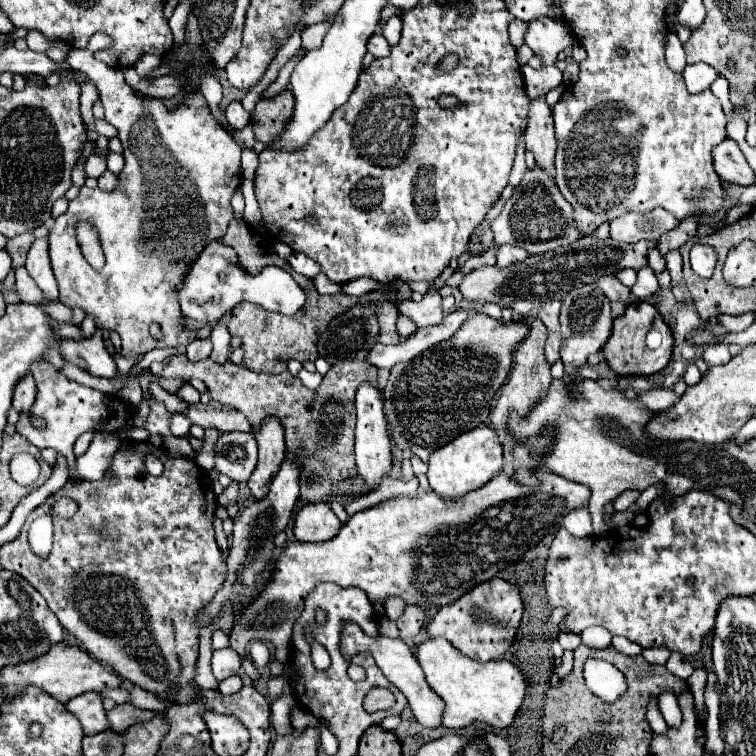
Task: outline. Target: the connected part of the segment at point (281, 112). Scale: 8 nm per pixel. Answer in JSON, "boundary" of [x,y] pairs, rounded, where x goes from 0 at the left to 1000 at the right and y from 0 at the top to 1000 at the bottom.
{"boundary":[[[374,119],[364,130],[356,132],[343,132],[335,148],[335,172],[337,183],[348,190],[358,190],[374,172],[377,164],[388,153],[388,122]]]}

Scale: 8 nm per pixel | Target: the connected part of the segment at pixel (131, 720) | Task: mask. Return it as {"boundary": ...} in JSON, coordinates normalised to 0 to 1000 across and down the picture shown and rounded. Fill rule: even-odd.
{"boundary":[[[155,931],[147,942],[142,942],[144,952],[147,952],[147,963],[155,968],[165,968],[171,960],[181,958],[181,955],[192,955],[200,952],[205,947],[205,942],[200,939],[184,939],[176,931]]]}

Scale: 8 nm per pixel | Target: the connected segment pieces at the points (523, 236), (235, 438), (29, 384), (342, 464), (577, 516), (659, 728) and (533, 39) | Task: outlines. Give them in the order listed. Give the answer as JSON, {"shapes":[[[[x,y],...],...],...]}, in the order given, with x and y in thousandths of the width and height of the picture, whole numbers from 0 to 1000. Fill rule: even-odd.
{"shapes":[[[[716,222],[694,228],[692,241],[681,249],[676,265],[668,270],[668,275],[657,286],[657,291],[649,296],[649,304],[652,304],[652,312],[655,312],[652,315],[655,329],[646,331],[634,340],[624,339],[623,343],[620,341],[615,347],[612,356],[602,358],[589,377],[606,380],[611,373],[607,370],[612,370],[624,356],[636,351],[655,351],[656,331],[665,323],[687,325],[687,328],[697,331],[700,336],[718,336],[724,331],[734,331],[734,328],[739,328],[745,323],[758,323],[761,317],[766,317],[766,307],[763,307],[758,286],[755,286],[755,270],[742,259],[734,241]],[[622,347],[624,356],[622,354]]],[[[329,571],[292,574],[287,582],[284,622],[311,638],[327,638],[340,616],[340,582]]],[[[30,497],[25,503],[25,508],[20,508],[20,519],[17,519],[17,540],[22,545],[38,545],[41,534],[46,532],[49,524],[49,513],[46,513],[46,503],[44,497]]],[[[242,468],[226,471],[221,481],[202,479],[197,487],[205,497],[253,503],[263,500],[271,505],[279,526],[290,534],[306,537],[327,550],[337,569],[345,566],[351,553],[366,553],[377,569],[380,603],[396,608],[398,619],[398,651],[396,661],[401,667],[411,664],[438,664],[451,656],[448,640],[472,627],[470,601],[467,601],[467,571],[470,571],[470,519],[478,508],[499,508],[499,487],[491,487],[483,476],[454,476],[440,481],[419,516],[409,516],[385,492],[372,495],[343,495],[332,492],[321,481],[308,481],[306,476],[287,481],[279,474],[253,481]]],[[[778,671],[753,677],[745,685],[745,696],[761,710],[779,710],[784,706],[783,685]]],[[[864,925],[856,935],[854,950],[864,968],[869,971],[881,971],[885,967],[880,952],[870,935],[870,926]]],[[[713,24],[700,29],[700,40],[694,45],[694,58],[718,79],[718,87],[729,87],[737,82],[737,71],[761,56],[755,40],[747,29],[731,24]]]]}

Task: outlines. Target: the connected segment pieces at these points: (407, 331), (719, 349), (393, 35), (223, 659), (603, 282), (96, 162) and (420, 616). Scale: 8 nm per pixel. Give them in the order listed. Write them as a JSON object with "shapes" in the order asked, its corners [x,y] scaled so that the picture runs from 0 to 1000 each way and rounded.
{"shapes":[[[[528,418],[528,423],[525,423],[525,442],[530,444],[528,450],[533,452],[533,450],[538,450],[544,442],[549,439],[549,429],[546,429],[546,423],[541,423],[538,418]]],[[[951,455],[951,458],[935,458],[930,466],[930,476],[935,479],[935,487],[951,484],[951,481],[962,481],[967,476],[964,468],[964,458],[962,455]]],[[[520,21],[507,32],[507,37],[504,37],[504,42],[507,42],[507,48],[512,50],[512,56],[515,56],[515,61],[522,61],[525,56],[528,56],[528,50],[530,50],[532,42],[532,26],[529,21]]],[[[308,857],[282,862],[282,892],[287,899],[298,899],[313,892],[316,884],[319,884],[319,868]]],[[[813,362],[808,365],[795,365],[790,370],[790,378],[798,384],[798,389],[806,394],[806,397],[821,397],[821,399],[829,399],[832,397],[832,381],[824,378]]],[[[120,206],[118,212],[115,212],[115,217],[112,217],[112,228],[115,228],[115,233],[120,233],[120,235],[131,235],[136,228],[142,225],[142,217],[139,217],[139,209],[136,206]]],[[[538,802],[533,815],[525,820],[525,828],[528,828],[533,847],[549,844],[557,836],[560,825],[562,825],[562,810],[557,804],[549,804],[549,802]]]]}

